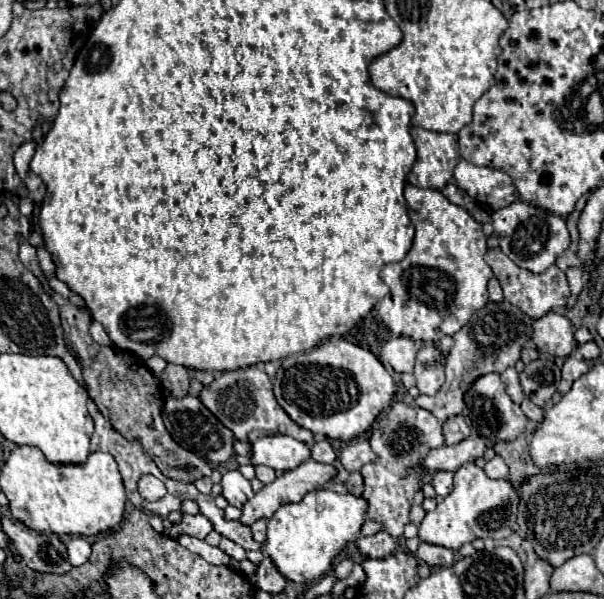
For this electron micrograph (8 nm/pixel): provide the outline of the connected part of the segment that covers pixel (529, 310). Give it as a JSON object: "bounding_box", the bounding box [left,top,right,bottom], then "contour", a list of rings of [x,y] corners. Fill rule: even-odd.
{"bounding_box":[485,247,571,319],"contour":[[[499,247],[489,249],[487,255],[485,255],[485,261],[487,261],[487,265],[493,269],[495,277],[499,279],[505,299],[507,299],[509,303],[515,303],[515,305],[517,305],[525,315],[529,315],[531,319],[539,319],[539,317],[543,317],[545,313],[563,309],[563,307],[567,305],[567,299],[569,299],[569,295],[571,295],[571,293],[569,293],[569,283],[567,283],[565,273],[563,273],[557,265],[551,265],[547,271],[543,271],[543,273],[539,273],[539,275],[531,275],[529,271],[519,269],[507,255],[503,255],[503,251],[499,251]]]}

